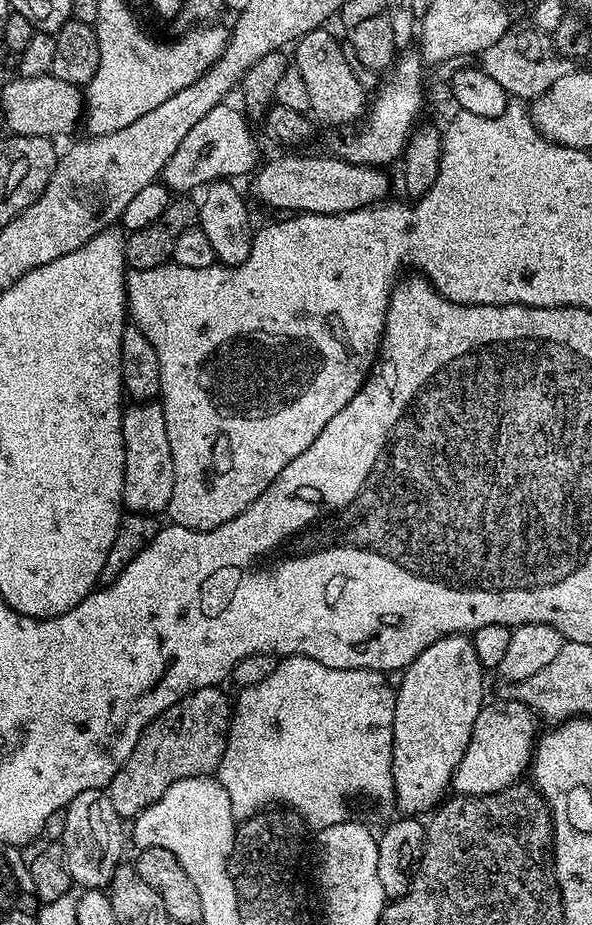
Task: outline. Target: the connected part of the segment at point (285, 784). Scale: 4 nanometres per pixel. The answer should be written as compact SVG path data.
M285 656L277 663L270 678L262 678L252 688L245 688L239 693L240 701L234 704L232 723L228 725L228 745L220 759L218 779L230 798L232 814L237 818L256 815L265 806L287 806L305 825L313 824L316 830L323 830L335 824L345 823L348 808L344 803L348 796L361 792L380 804L391 805L394 800L392 790L392 735L394 734L394 706L396 705L396 688L388 683L387 675L372 668L331 668L309 656Z

